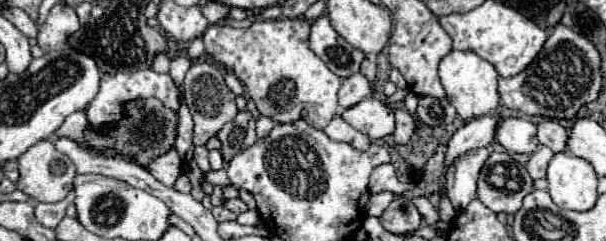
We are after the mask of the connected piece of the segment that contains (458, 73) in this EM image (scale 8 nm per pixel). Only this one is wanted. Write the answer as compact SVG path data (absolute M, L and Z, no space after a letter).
M452 49L440 61L438 75L440 75L442 87L446 91L446 97L450 99L450 103L454 105L454 109L458 111L458 115L464 121L488 115L500 103L500 95L498 95L498 71L494 69L492 63L488 63L486 59L482 59L474 51L456 51L456 49Z

